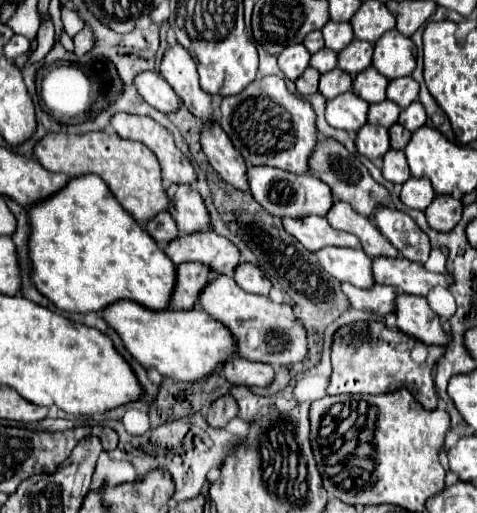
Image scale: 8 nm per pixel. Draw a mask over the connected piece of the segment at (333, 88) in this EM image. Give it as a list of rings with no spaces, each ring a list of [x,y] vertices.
[[[334,68],[334,70],[330,70],[330,72],[326,72],[326,74],[320,76],[318,92],[324,98],[328,98],[328,100],[336,98],[338,94],[344,94],[350,88],[352,88],[352,78],[350,78],[350,74],[346,74],[340,68]]]

